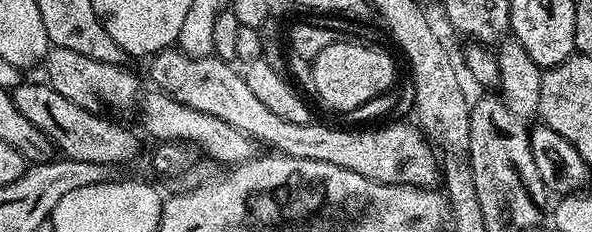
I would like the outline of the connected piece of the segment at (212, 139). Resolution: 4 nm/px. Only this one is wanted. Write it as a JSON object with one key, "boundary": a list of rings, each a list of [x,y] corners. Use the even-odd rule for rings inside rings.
{"boundary":[[[158,89],[144,94],[141,106],[138,108],[137,116],[143,122],[143,127],[155,138],[155,141],[166,141],[169,143],[182,143],[200,147],[211,158],[226,165],[238,165],[255,158],[257,144],[245,133],[233,129],[233,125],[226,124],[219,117],[213,117],[209,113],[201,113],[197,109],[189,109],[189,105],[181,105],[173,97]]]}

